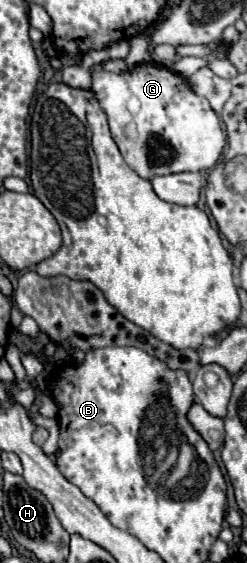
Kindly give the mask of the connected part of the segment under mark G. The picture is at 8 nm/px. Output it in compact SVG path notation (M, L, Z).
M150 62L140 64L122 74L96 70L92 76L92 92L100 102L100 108L108 116L112 138L118 144L124 160L140 178L150 180L152 176L210 170L220 160L222 150L226 146L226 134L222 130L222 124L216 112L210 108L208 100L204 96L198 96L190 88L190 84L182 80L176 72L168 68L160 68L158 64L150 64Z

